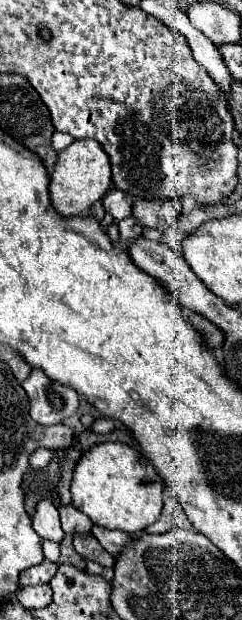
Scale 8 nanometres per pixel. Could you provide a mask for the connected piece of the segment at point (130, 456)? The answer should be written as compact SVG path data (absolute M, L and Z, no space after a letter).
M117 441L93 445L81 455L69 491L73 495L73 507L85 513L95 525L137 535L141 529L157 521L163 507L163 487L165 481L151 461L131 445Z

